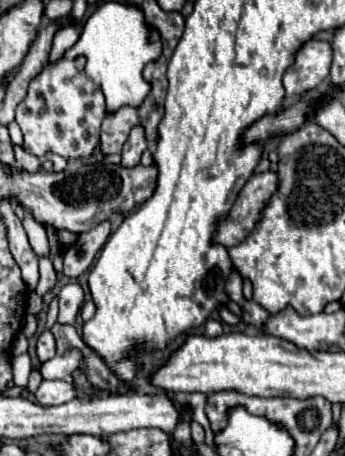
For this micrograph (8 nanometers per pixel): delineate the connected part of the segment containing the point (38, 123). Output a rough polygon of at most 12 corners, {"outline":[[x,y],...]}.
{"outline":[[84,57],[50,63],[16,107],[28,153],[90,157],[106,117]]}

